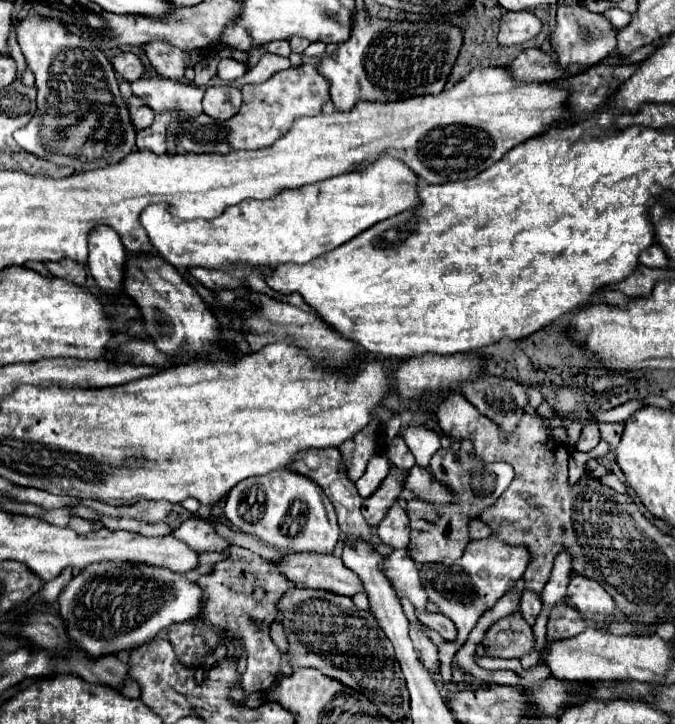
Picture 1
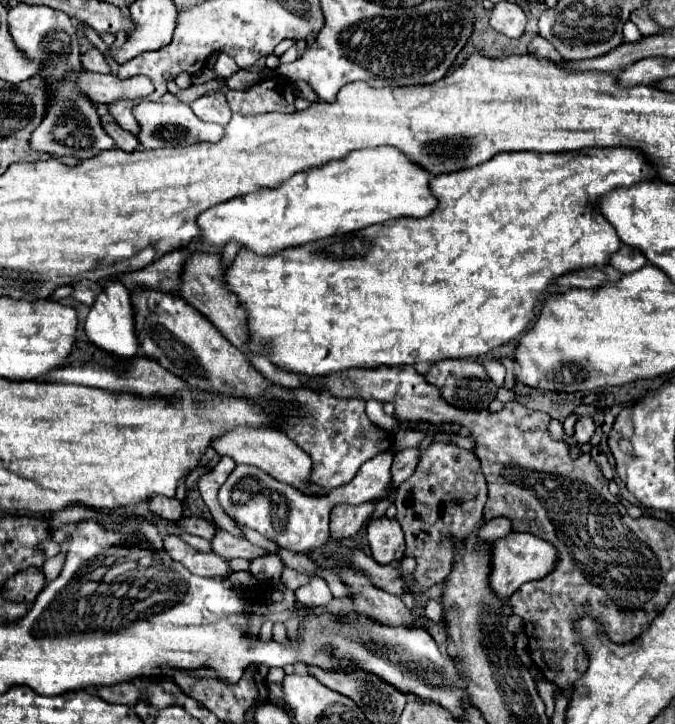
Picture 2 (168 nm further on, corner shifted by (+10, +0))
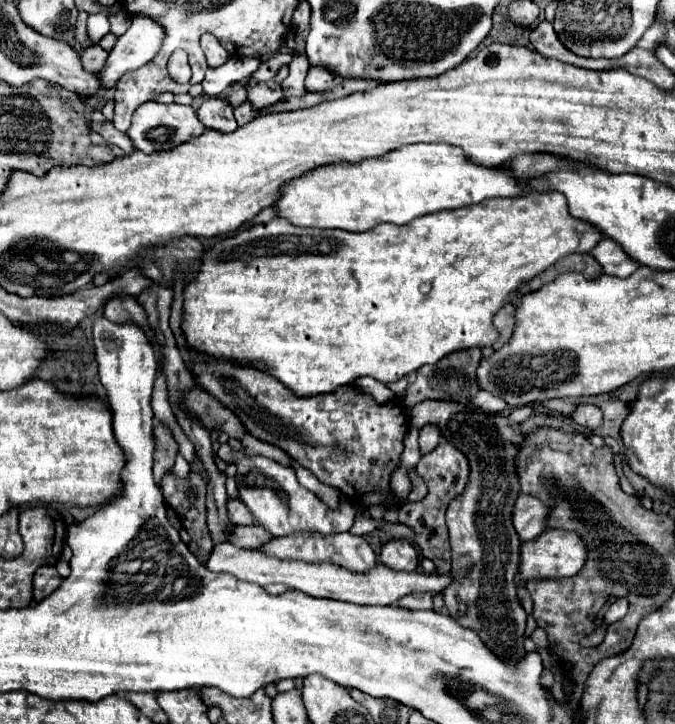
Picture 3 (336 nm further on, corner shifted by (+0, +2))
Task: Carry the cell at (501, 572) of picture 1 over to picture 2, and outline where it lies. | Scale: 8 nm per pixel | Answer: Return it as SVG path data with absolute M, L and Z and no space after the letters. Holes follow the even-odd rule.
M509 533L503 539L497 539L491 543L491 573L489 573L489 587L499 599L507 599L517 591L519 585L527 581L541 579L545 573L551 573L555 567L555 551L545 543L543 539L537 539L535 535L527 533Z

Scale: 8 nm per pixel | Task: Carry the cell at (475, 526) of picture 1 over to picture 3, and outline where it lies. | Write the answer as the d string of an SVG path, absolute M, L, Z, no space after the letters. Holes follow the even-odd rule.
M519 495L513 511L513 525L521 537L521 541L529 541L539 537L547 529L549 507L543 505L537 497Z

